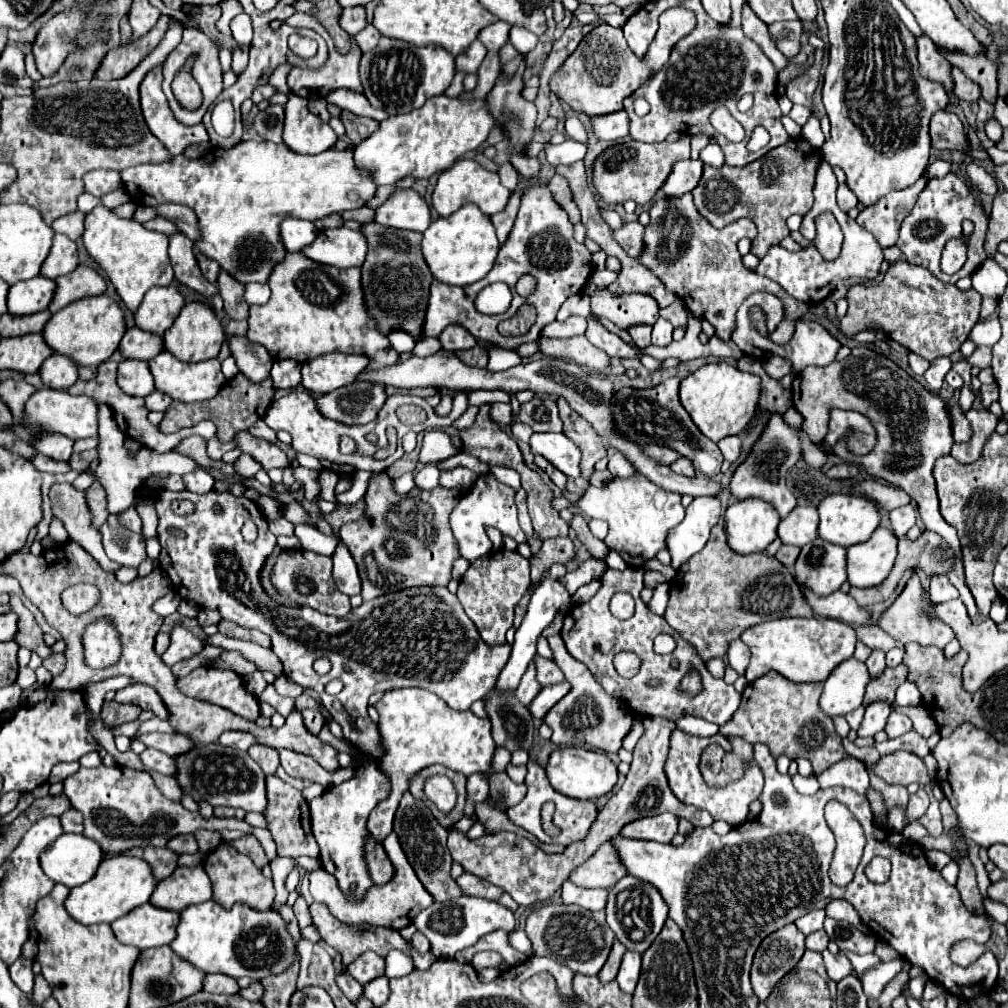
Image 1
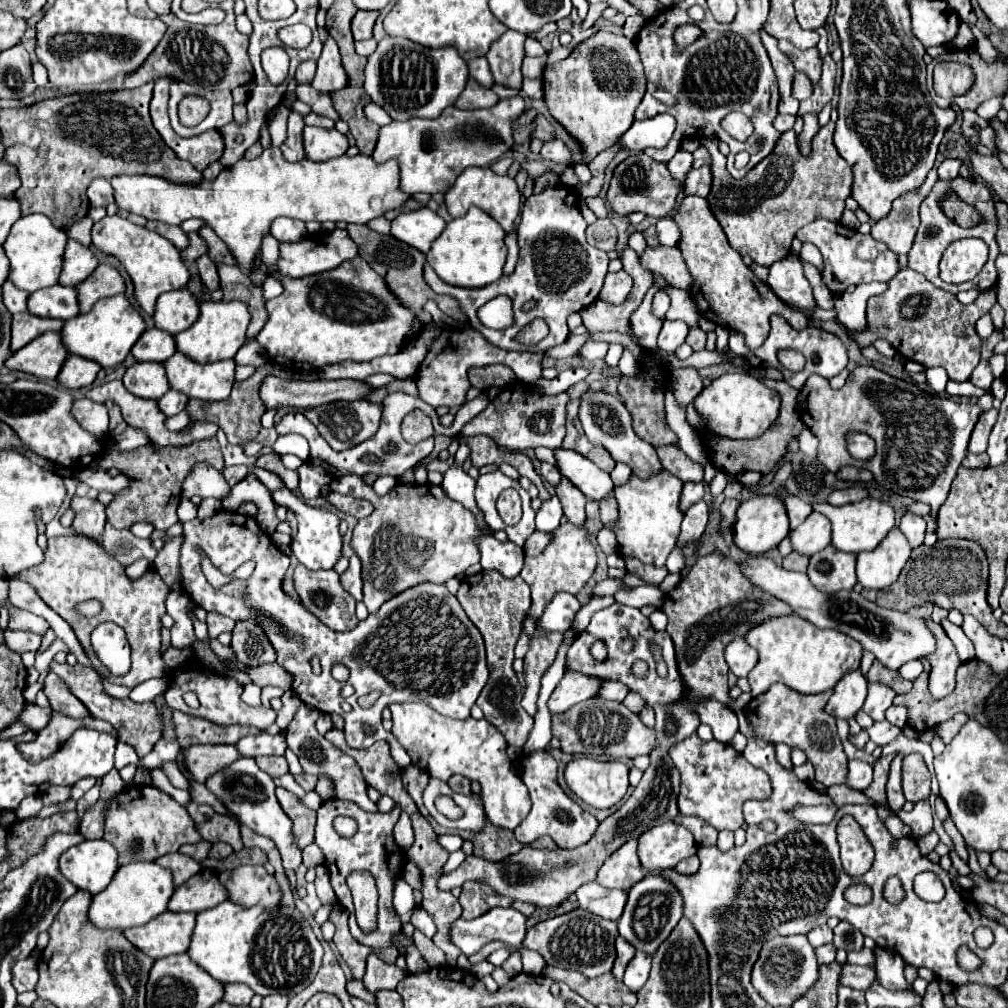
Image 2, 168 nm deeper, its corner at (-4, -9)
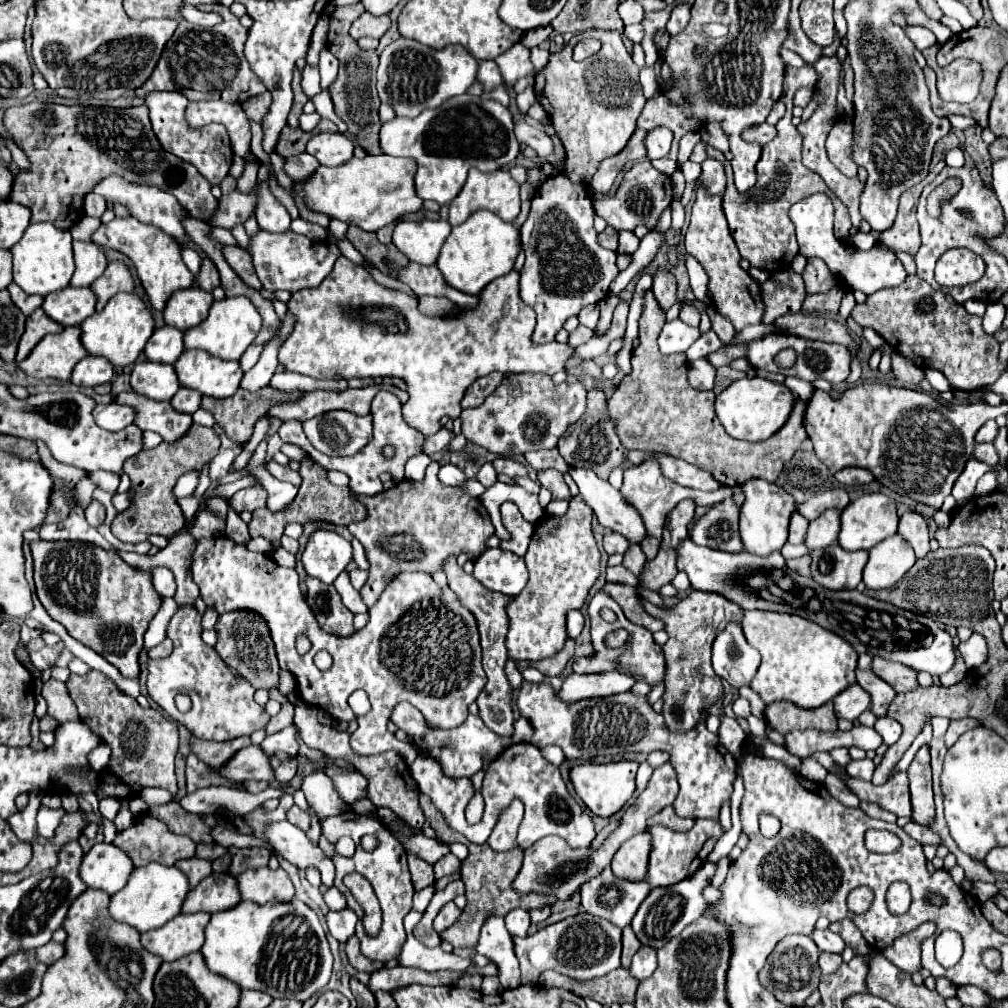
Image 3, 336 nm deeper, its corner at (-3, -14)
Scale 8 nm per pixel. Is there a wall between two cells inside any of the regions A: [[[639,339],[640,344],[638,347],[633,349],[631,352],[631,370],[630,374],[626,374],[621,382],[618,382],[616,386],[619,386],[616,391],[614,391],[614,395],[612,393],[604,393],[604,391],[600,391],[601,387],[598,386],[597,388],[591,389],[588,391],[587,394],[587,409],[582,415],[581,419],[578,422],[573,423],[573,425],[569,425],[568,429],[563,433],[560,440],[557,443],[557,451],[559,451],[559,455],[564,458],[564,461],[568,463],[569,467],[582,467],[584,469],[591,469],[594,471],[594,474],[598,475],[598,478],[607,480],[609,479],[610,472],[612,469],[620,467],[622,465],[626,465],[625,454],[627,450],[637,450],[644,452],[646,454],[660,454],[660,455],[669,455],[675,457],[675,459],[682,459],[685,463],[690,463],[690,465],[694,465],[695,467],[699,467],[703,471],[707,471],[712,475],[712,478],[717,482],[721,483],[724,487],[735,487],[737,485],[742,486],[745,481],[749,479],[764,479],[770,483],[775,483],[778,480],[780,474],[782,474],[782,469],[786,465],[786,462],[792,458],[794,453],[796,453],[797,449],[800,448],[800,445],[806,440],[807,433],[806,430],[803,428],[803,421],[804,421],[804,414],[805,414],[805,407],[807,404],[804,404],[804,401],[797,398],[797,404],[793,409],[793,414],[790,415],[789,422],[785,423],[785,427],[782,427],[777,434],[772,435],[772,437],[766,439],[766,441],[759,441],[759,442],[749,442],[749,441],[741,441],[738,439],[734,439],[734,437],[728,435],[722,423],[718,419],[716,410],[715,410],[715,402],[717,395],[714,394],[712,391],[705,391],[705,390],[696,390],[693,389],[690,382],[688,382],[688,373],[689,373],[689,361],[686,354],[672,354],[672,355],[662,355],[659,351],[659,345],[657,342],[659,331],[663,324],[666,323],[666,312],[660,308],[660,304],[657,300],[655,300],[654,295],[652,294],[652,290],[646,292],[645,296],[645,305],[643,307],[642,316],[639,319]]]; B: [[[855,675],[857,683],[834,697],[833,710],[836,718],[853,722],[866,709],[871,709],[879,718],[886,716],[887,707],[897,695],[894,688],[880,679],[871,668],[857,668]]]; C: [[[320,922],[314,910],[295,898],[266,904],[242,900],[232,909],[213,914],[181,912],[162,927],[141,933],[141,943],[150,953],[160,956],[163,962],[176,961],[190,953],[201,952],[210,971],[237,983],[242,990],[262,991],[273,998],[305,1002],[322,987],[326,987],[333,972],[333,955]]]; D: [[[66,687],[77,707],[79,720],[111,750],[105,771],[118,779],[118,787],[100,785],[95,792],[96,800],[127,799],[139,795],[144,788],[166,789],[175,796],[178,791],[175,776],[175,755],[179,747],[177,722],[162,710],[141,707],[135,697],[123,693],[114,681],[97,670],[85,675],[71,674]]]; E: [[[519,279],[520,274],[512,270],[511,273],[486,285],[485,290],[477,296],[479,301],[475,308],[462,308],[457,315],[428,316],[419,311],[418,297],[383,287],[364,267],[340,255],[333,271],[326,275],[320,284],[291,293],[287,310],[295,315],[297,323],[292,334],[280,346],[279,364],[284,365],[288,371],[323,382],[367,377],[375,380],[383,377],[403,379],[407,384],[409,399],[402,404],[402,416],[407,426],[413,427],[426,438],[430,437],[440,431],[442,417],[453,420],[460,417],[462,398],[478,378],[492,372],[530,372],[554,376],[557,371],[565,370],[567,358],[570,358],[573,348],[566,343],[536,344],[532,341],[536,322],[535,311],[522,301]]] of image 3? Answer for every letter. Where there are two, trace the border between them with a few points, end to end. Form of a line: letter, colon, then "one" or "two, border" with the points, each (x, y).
A: two, border (609, 395), (606, 403), (609, 417), (614, 422), (617, 437), (627, 449)
B: two, border (857, 684), (869, 694), (869, 708)
C: two, border (211, 914), (204, 927), (204, 941), (199, 949), (200, 951)
D: one
E: one

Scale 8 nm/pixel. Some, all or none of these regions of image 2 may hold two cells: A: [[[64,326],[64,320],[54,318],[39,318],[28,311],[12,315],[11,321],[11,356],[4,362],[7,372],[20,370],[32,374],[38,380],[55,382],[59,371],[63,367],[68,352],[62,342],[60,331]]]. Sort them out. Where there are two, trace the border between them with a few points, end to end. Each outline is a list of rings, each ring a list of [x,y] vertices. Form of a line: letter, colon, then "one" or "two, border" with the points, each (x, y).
A: two, border (59, 332), (51, 330), (41, 333), (12, 352)

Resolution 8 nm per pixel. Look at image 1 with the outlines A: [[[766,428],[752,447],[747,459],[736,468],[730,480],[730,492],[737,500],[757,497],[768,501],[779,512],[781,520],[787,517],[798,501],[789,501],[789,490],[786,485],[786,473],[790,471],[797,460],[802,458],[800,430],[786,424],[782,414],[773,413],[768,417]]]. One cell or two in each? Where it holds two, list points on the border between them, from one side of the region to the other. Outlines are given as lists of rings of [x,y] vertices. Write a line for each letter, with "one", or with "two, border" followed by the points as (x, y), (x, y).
A: one

